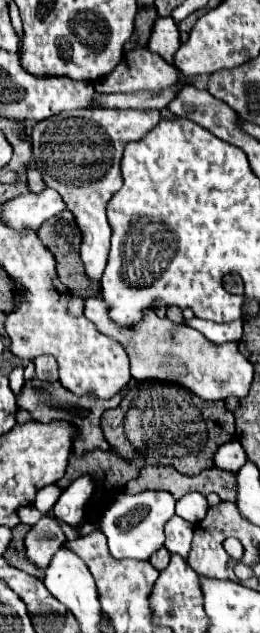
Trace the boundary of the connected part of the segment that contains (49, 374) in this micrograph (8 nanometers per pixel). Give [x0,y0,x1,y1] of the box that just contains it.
[35,357,59,381]

